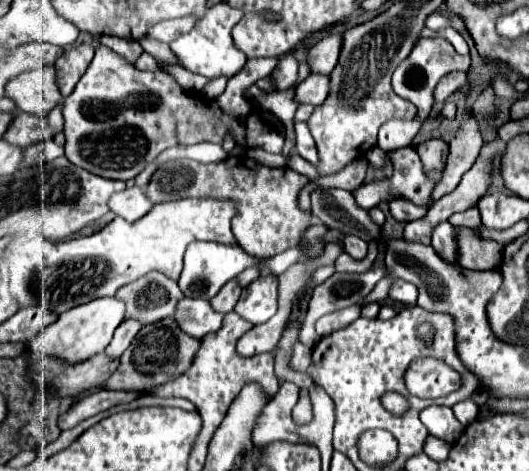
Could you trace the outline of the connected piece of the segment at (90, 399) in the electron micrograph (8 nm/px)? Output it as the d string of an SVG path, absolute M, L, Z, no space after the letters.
M99 390L99 392L91 392L85 394L69 412L65 412L65 416L59 418L59 426L61 430L73 428L77 426L81 420L87 420L103 410L109 410L117 404L129 402L129 394L127 392L111 392L111 390Z

